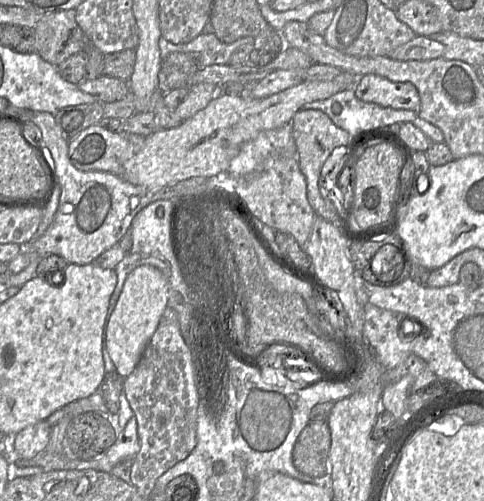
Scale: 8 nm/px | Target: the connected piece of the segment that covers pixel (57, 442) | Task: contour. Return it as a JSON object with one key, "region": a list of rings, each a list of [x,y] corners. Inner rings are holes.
{"region":[[[99,388],[92,395],[57,409],[46,421],[51,427],[51,433],[45,450],[64,454],[73,460],[88,461],[97,456],[103,456],[112,447],[118,434],[122,431],[118,422],[118,414],[110,412]]]}

